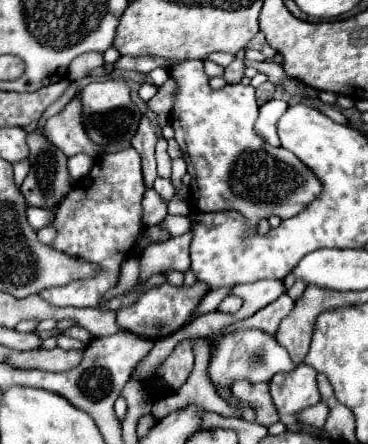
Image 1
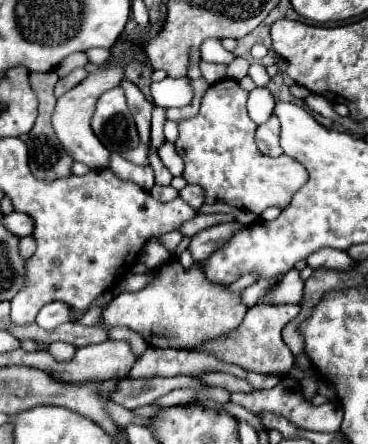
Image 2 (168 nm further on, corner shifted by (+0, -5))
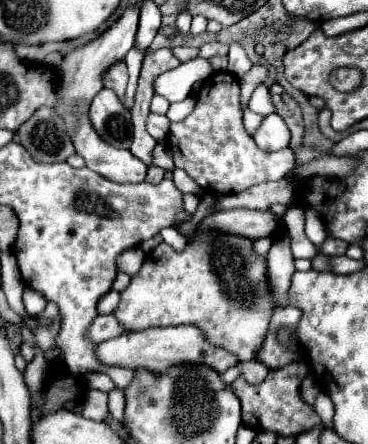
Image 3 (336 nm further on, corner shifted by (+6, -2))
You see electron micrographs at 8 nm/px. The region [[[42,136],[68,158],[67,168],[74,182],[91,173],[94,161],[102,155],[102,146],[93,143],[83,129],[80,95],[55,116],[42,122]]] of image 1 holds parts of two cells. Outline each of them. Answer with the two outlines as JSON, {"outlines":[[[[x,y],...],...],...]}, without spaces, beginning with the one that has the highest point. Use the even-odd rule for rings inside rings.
{"outlines":[[[[80,95],[74,96],[59,114],[42,122],[41,132],[68,159],[80,153],[97,159],[103,153],[102,146],[89,140],[83,129]]],[[[75,154],[68,159],[67,168],[74,182],[81,181],[91,173],[95,159],[88,154]]]]}

